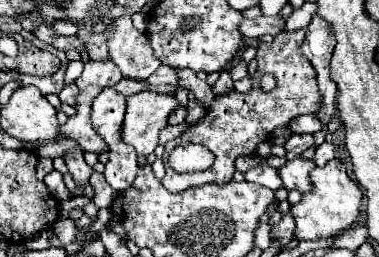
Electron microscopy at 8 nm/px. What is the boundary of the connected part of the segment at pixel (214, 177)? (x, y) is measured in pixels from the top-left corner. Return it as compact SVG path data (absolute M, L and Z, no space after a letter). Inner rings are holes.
M304 28L300 30L292 30L292 32L280 32L274 36L272 44L260 44L258 52L256 52L256 60L258 60L258 70L252 78L252 90L246 94L240 94L236 90L232 90L230 94L224 96L216 96L212 106L208 108L206 116L190 126L182 136L170 140L164 146L164 156L162 162L166 166L166 176L162 180L164 188L172 194L184 192L188 188L200 188L204 184L218 184L218 186L226 186L232 180L234 174L234 160L238 156L252 156L256 154L256 146L260 142L266 142L268 136L272 134L272 130L280 128L280 126L288 126L296 116L302 114L316 114L322 108L322 96L318 92L318 84L316 84L316 72L312 68L312 64L308 64L308 60L304 60L304 54L300 52L300 44L304 40ZM264 74L272 74L276 78L276 88L272 92L262 92L260 90L260 78ZM180 144L202 144L206 146L214 156L214 166L210 170L204 172L174 172L168 166L168 156L170 152L180 146Z

